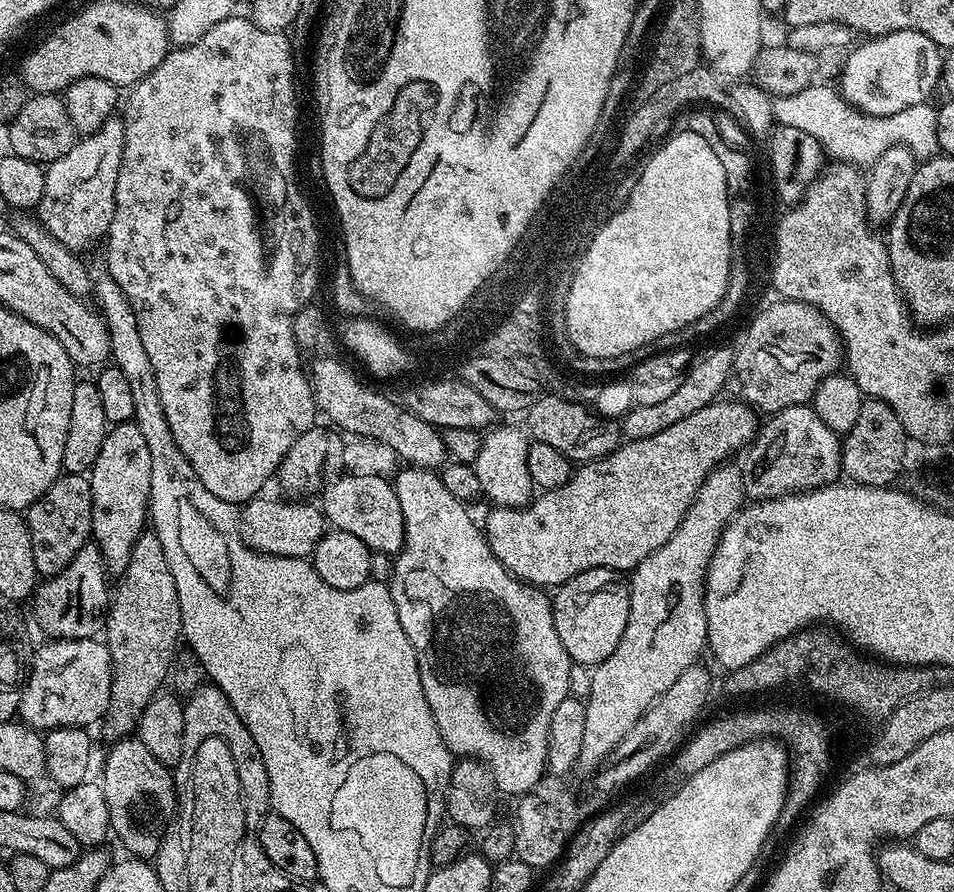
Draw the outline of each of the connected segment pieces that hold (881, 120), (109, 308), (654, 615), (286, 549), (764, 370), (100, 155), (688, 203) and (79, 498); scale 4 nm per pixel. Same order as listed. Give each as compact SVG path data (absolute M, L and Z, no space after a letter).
M835 87L828 88L824 92L824 104L796 104L800 102L776 102L772 106L772 119L776 124L785 124L786 126L795 126L810 138L814 138L822 145L825 153L835 161L845 164L855 164L857 166L871 166L886 150L894 144L906 144L908 149L918 158L927 158L937 155L936 146L936 108L931 103L909 104L906 110L898 114L889 116L867 116L864 112L858 112L851 104L845 103L843 97L838 95Z
M110 274L103 275L95 277L94 297L100 302L98 308L108 323L108 333L112 338L111 363L120 368L130 381L130 394L134 397L134 422L138 430L142 430L142 438L146 438L146 447L150 452L154 452L154 456L170 456L176 444L174 434L170 430L170 422L166 422L166 410L162 410L162 398L158 395L158 378L154 366L150 366L146 345L142 343L138 318L118 281Z
M733 462L717 463L716 467L713 468L711 472L709 472L708 477L706 477L706 479L702 482L702 486L698 490L698 494L694 497L694 499L692 499L692 504L688 508L688 513L686 513L686 515L684 515L684 517L682 518L682 522L678 526L678 530L674 530L674 534L672 535L672 537L669 538L669 540L667 540L666 543L664 543L662 546L658 546L658 550L654 550L654 554L650 554L646 558L642 558L642 562L638 562L638 566L636 568L631 569L630 577L632 576L632 580L630 579L630 583L628 584L628 597L630 598L630 618L626 622L626 630L622 630L622 642L618 642L618 647L614 650L614 654L610 654L610 658L606 658L604 661L602 661L601 664L595 665L595 667L591 669L592 681L590 682L590 690L588 696L583 701L585 706L586 724L585 734L583 735L582 739L581 754L578 763L581 769L583 767L584 768L594 767L593 769L595 769L597 765L599 765L602 761L605 761L612 754L612 752L615 751L616 744L618 742L622 742L622 738L626 738L626 734L630 734L630 730L634 727L634 725L637 724L637 722L639 722L639 720L642 717L644 717L644 712L647 710L647 708L650 707L650 705L653 704L653 702L655 702L655 700L658 699L658 697L660 697L660 695L663 694L663 692L665 692L666 690L670 690L670 686L674 686L674 682L678 682L679 676L682 675L682 670L686 670L688 667L691 666L691 664L697 663L697 661L701 659L699 656L702 655L703 652L705 655L706 641L708 638L708 627L706 626L706 610L704 609L704 578L705 576L708 575L708 563L712 561L712 554L716 549L718 542L720 541L720 535L724 533L724 525L730 523L733 516L735 516L736 513L740 511L740 509L744 506L746 502L746 493L744 490L744 469L743 467L741 467L739 463L736 464L732 463Z
M253 498L239 509L240 533L245 544L256 552L266 552L273 556L311 557L316 544L326 531L326 517L319 507L299 504L299 499L264 500Z
M774 300L754 317L742 340L740 348L733 353L731 374L725 384L725 395L743 400L766 414L785 409L790 404L805 404L811 401L820 379L839 369L843 359L843 347L839 333L831 322L812 304L801 300Z
M113 114L95 132L81 135L70 150L62 154L62 158L47 165L44 174L46 190L38 196L38 219L67 248L81 250L99 236L100 239L107 237L108 227L114 218L114 190L118 170L122 166L125 142L124 121Z
M680 130L677 136L672 136L652 157L648 165L640 172L636 185L627 193L630 198L628 207L600 236L596 236L596 244L592 244L592 252L582 257L578 274L569 282L568 292L564 295L564 315L562 323L568 331L568 340L576 347L575 351L582 356L590 358L614 358L614 354L630 354L630 350L638 350L638 346L646 346L646 342L654 342L662 334L670 330L678 330L698 318L702 318L707 312L712 312L714 306L724 296L728 288L728 277L732 274L732 254L734 251L734 237L730 230L730 206L728 205L728 187L726 186L726 170L722 170L722 162L718 162L718 154L710 150L710 142L698 134L687 130Z
M84 474L57 476L46 494L26 509L26 523L37 573L44 578L58 575L92 536L92 486L89 477Z

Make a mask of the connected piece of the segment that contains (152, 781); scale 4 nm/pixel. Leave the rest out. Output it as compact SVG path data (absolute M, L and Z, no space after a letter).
M120 738L104 760L102 787L110 810L110 832L120 839L125 853L136 858L152 858L164 840L164 831L176 812L176 784L169 765L158 762L138 738Z

